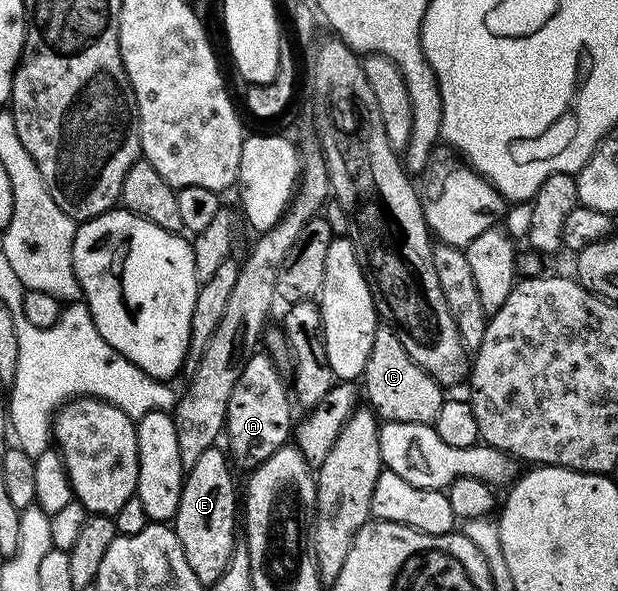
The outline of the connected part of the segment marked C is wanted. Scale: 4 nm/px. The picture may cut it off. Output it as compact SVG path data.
M377 324L374 331L374 347L370 347L370 359L362 378L362 393L368 396L367 404L381 422L422 423L432 425L438 415L438 407L446 400L445 390L402 347L402 339L388 325Z

